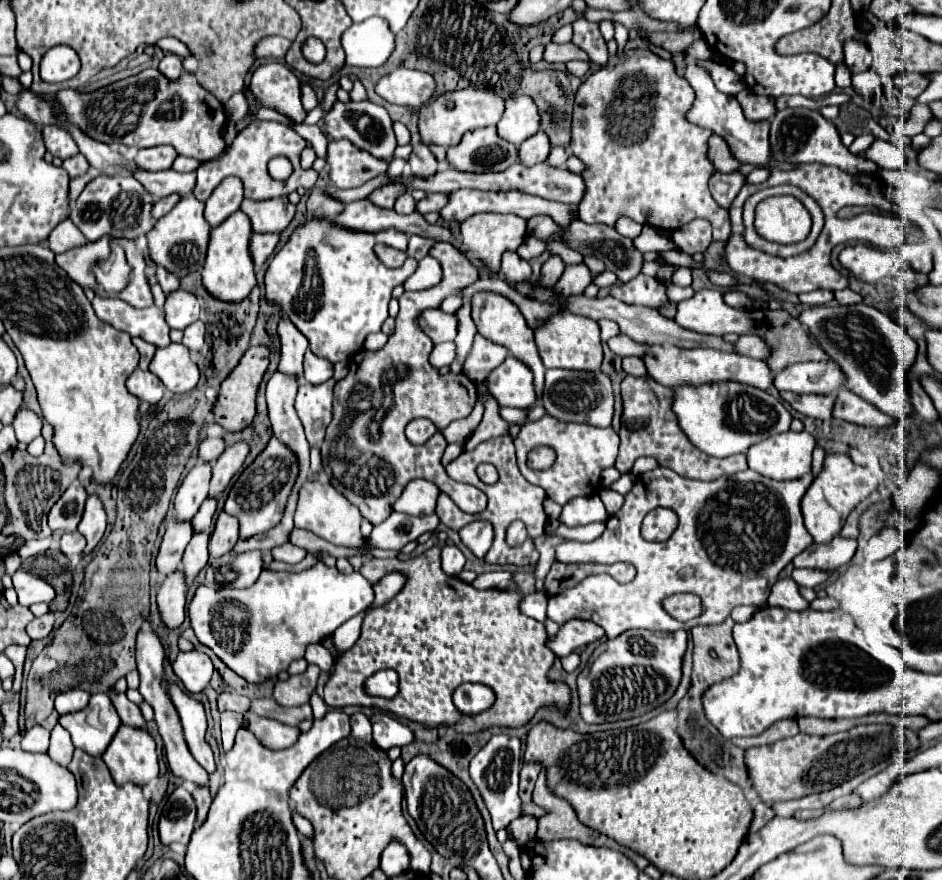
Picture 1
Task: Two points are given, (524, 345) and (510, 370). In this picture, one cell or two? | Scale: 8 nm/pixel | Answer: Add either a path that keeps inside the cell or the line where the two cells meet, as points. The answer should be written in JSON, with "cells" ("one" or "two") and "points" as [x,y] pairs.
{"cells":"two","points":[[510,354],[513,355],[513,357],[519,359],[519,361],[526,363],[527,367],[531,368],[531,371],[534,375],[535,391],[539,397]]}

